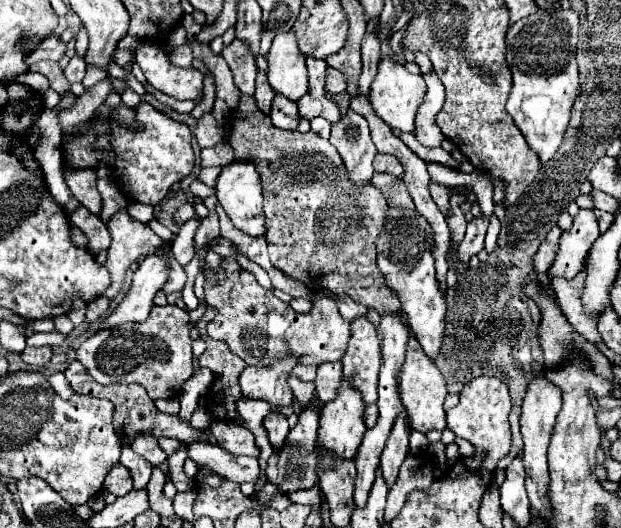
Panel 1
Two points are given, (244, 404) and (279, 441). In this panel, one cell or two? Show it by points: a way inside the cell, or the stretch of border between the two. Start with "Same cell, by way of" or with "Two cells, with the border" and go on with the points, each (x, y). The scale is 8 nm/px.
Two cells, with the border (274, 449), (271, 447), (271, 443), (269, 443), (268, 433), (264, 426), (265, 417), (272, 412), (282, 413), (282, 415), (287, 417)

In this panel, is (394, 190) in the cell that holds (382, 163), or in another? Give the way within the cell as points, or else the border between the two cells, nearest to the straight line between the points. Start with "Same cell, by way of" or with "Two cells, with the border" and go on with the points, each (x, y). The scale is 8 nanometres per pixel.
Two cells, with the border (374, 174), (389, 174), (395, 176), (398, 180), (402, 179)

